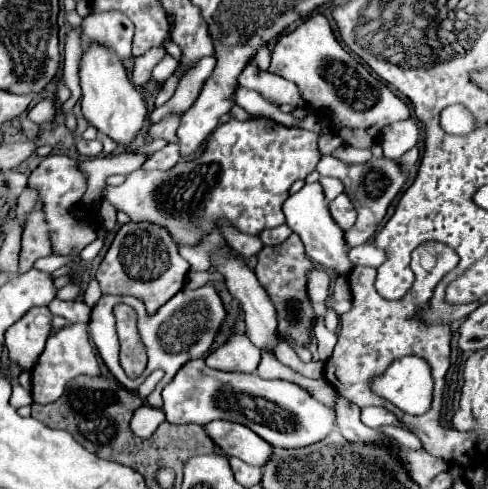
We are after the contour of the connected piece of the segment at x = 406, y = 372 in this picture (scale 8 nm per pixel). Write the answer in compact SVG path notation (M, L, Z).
M403 356L391 362L381 378L372 380L371 389L407 414L425 414L433 402L431 366L425 358Z

